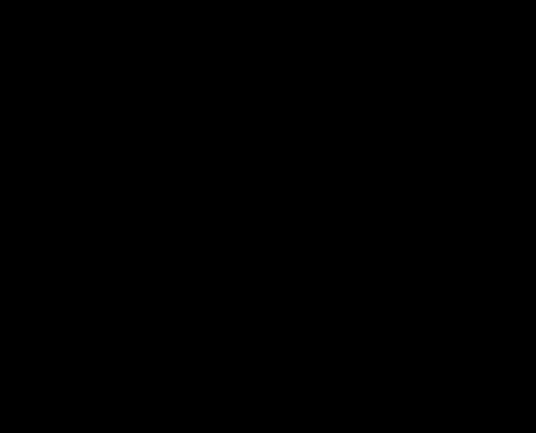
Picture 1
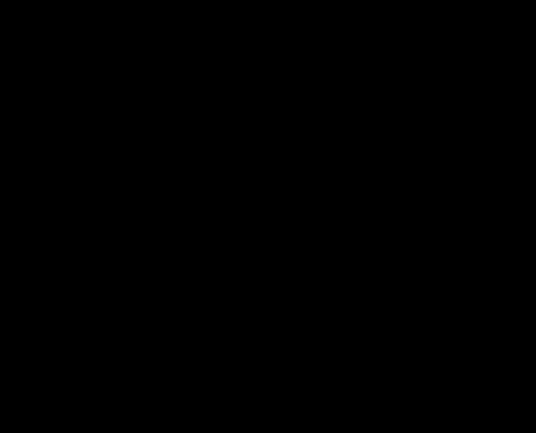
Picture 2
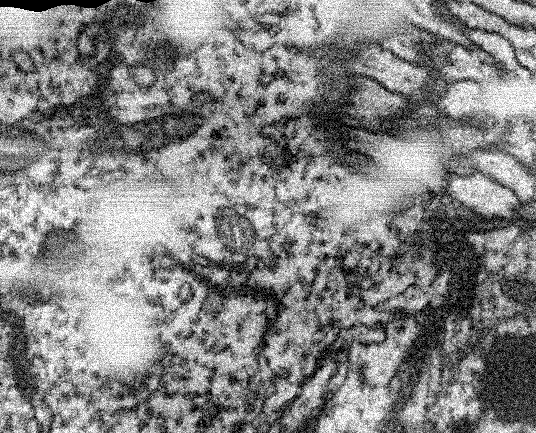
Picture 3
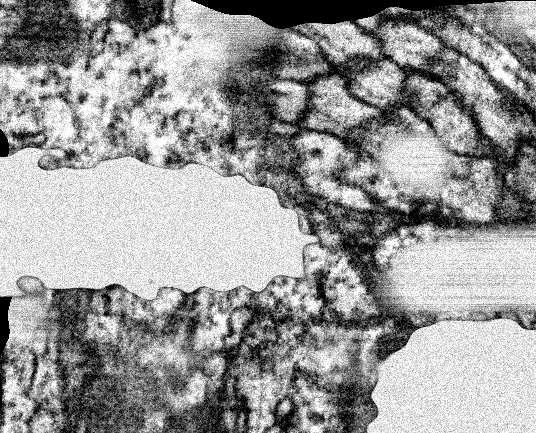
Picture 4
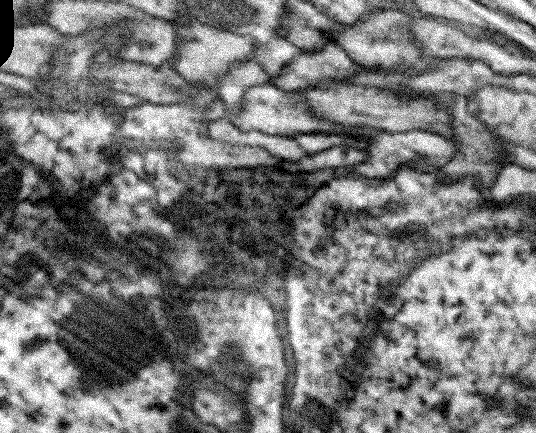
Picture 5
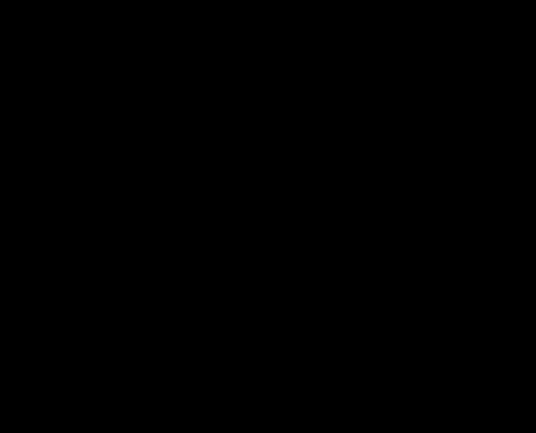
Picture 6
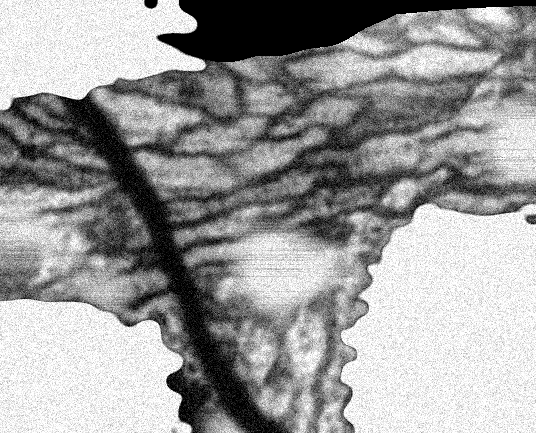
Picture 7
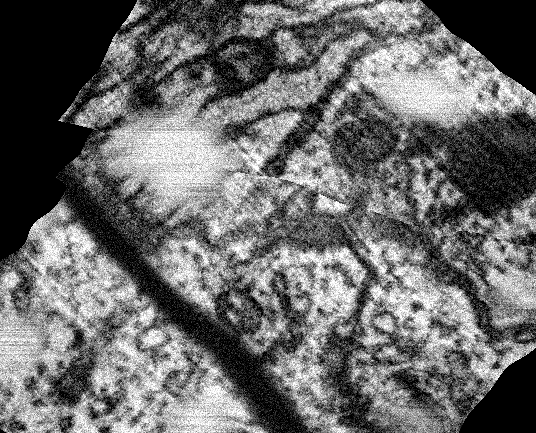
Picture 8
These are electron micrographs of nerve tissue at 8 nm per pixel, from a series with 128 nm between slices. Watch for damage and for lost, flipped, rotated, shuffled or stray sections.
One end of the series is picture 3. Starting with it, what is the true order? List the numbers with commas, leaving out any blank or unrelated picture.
3, 8, 4, 5, 7

